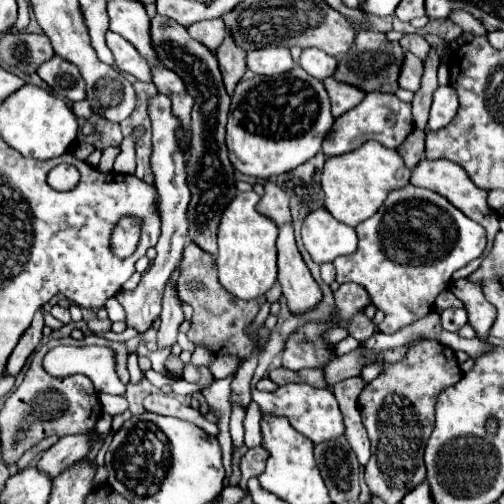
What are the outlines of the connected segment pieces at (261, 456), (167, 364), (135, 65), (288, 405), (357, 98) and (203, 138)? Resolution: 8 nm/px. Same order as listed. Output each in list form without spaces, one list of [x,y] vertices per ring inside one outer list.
[[[258,446],[258,448],[250,448],[242,460],[240,460],[240,472],[242,472],[242,480],[240,480],[240,488],[246,488],[246,482],[248,478],[252,476],[260,476],[264,472],[264,466],[266,466],[266,458],[268,458],[268,452]]]
[[[170,354],[164,362],[164,370],[173,376],[181,377],[185,365],[186,364],[182,362],[179,356]]]
[[[108,30],[106,32],[106,44],[114,56],[114,68],[116,70],[124,70],[142,82],[152,80],[148,62],[136,52],[136,48],[132,48],[132,44],[128,44],[128,40],[124,40],[120,34],[114,34]]]
[[[288,384],[288,386],[280,386],[276,392],[260,392],[254,388],[252,400],[260,404],[260,410],[264,414],[286,416],[290,420],[292,428],[298,430],[300,434],[304,434],[306,438],[310,438],[314,444],[328,442],[328,440],[334,440],[340,434],[344,434],[344,422],[340,416],[340,408],[338,408],[338,402],[330,388],[318,390],[308,384]]]
[[[334,78],[324,80],[324,86],[330,94],[330,102],[332,102],[332,114],[334,118],[342,116],[344,112],[348,112],[350,108],[354,108],[356,104],[360,104],[364,100],[364,92],[360,92],[360,88],[352,88],[348,84],[340,84]]]
[[[156,14],[150,20],[150,38],[152,38],[152,48],[156,52],[156,60],[160,60],[164,68],[176,72],[184,80],[188,94],[194,98],[192,154],[186,166],[188,186],[192,192],[188,208],[190,240],[194,240],[202,250],[216,256],[218,254],[216,230],[220,216],[238,192],[234,186],[234,168],[228,160],[228,148],[226,148],[226,120],[228,120],[230,96],[226,94],[216,56],[206,46],[192,40],[192,36],[184,26],[180,26],[172,18]]]

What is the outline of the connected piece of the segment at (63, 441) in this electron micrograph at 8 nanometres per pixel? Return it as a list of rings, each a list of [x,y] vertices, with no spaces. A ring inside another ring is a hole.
[[[94,432],[60,438],[52,448],[48,448],[42,454],[42,458],[36,462],[36,468],[54,480],[56,476],[60,476],[60,472],[68,470],[70,466],[74,466],[86,456],[86,452],[90,450],[92,438],[94,438]]]

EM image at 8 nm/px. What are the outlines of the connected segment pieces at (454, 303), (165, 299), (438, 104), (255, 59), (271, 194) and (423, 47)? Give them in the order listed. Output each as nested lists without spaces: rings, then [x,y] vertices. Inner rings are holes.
[[[444,290],[436,298],[436,310],[446,310],[446,308],[464,308],[464,304],[450,290]]]
[[[172,280],[166,282],[162,296],[162,314],[160,314],[160,330],[158,330],[158,346],[172,346],[178,336],[178,328],[184,322],[182,300],[176,294],[176,286]]]
[[[440,86],[434,92],[434,102],[432,102],[432,110],[430,110],[430,120],[428,120],[428,130],[440,130],[446,124],[452,122],[452,118],[458,112],[458,96],[456,90],[450,86]]]
[[[280,46],[248,52],[246,64],[254,74],[262,74],[262,76],[278,76],[294,68],[290,50]]]
[[[266,180],[264,182],[264,196],[258,202],[258,212],[262,212],[264,216],[272,218],[278,226],[282,226],[284,222],[290,222],[288,202],[290,200],[288,200],[286,192],[274,180]]]
[[[406,34],[402,40],[400,40],[400,46],[404,50],[410,50],[414,56],[418,56],[420,60],[426,60],[428,52],[430,52],[430,46],[428,42],[420,36],[420,34]]]

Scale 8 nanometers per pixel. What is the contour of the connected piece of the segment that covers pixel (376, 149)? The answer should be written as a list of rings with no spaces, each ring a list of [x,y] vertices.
[[[368,142],[354,152],[328,158],[322,170],[322,190],[326,194],[326,210],[348,226],[358,226],[370,218],[386,200],[390,190],[402,188],[410,182],[410,170],[396,150],[388,150],[378,142]]]

